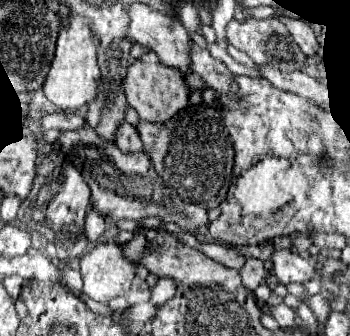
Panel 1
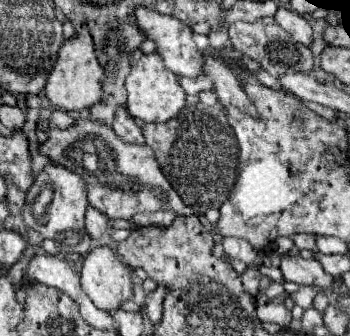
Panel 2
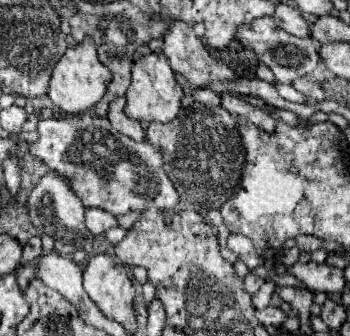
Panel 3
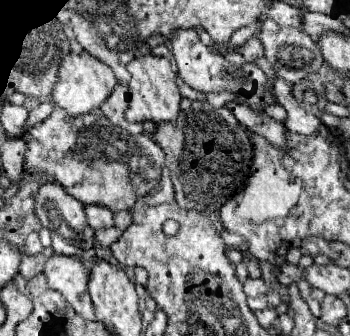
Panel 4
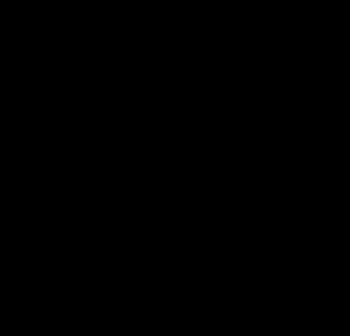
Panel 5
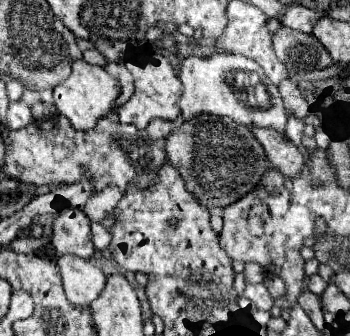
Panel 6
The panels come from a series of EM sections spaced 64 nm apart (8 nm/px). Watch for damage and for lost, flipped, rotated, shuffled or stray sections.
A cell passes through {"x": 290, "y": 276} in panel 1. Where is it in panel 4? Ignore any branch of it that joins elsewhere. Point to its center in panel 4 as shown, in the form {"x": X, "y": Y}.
{"x": 333, "y": 280}

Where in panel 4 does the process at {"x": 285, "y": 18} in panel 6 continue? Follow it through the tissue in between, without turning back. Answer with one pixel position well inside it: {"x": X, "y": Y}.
{"x": 315, "y": 24}

